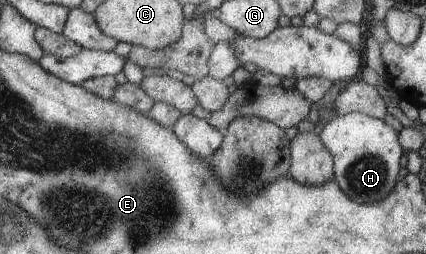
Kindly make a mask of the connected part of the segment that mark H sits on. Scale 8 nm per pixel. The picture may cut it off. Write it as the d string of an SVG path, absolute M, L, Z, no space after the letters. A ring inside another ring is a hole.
M361 112L336 115L322 125L318 136L332 155L332 178L347 197L357 203L371 203L393 189L399 179L399 159L405 152L399 145L398 133L382 119Z

